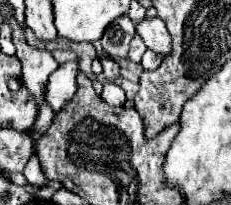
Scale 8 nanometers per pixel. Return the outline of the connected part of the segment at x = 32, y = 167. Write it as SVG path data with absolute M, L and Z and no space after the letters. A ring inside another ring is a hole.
M35 154L29 158L29 162L27 162L25 170L23 170L23 176L27 178L29 184L35 184L35 186L45 186L47 184L47 180L43 178L43 170L39 168L39 160L37 160Z

